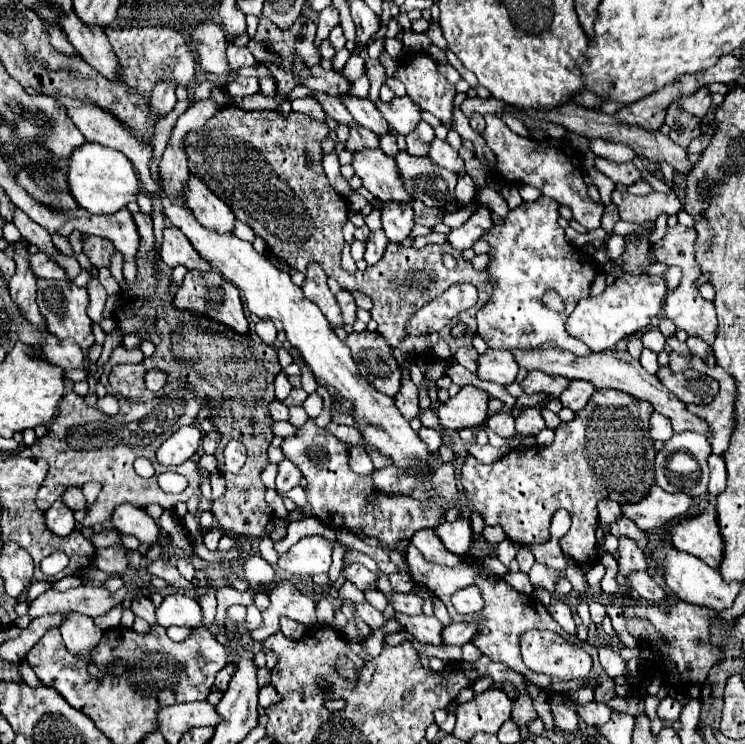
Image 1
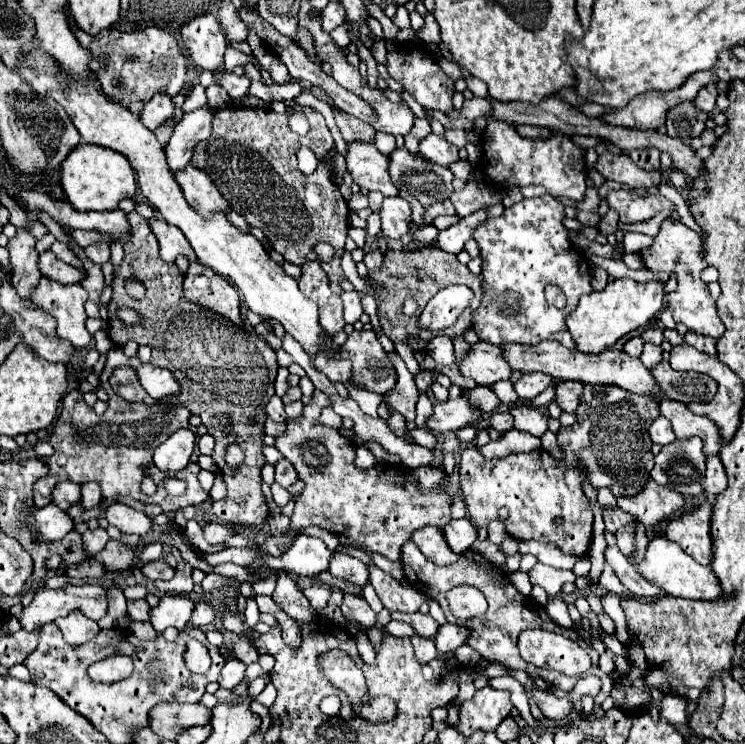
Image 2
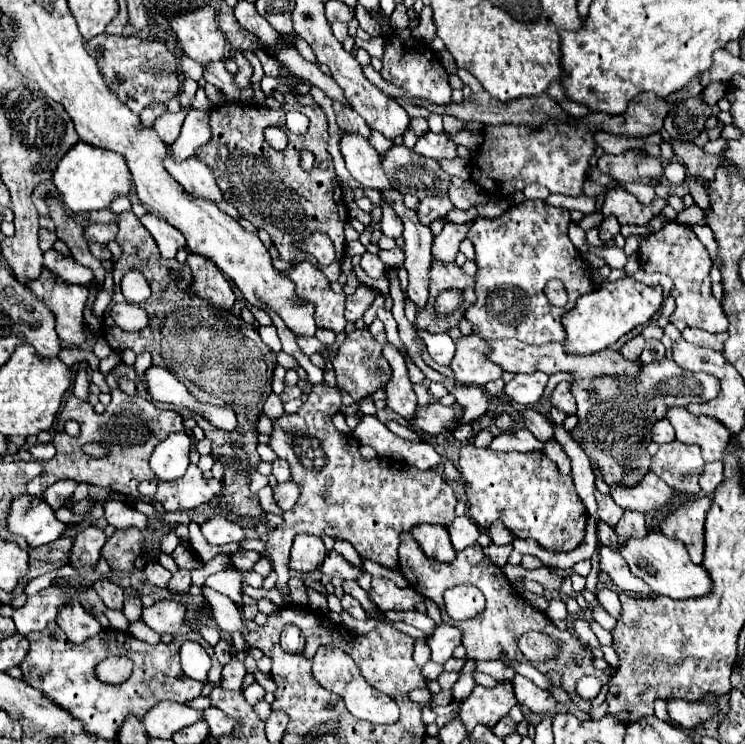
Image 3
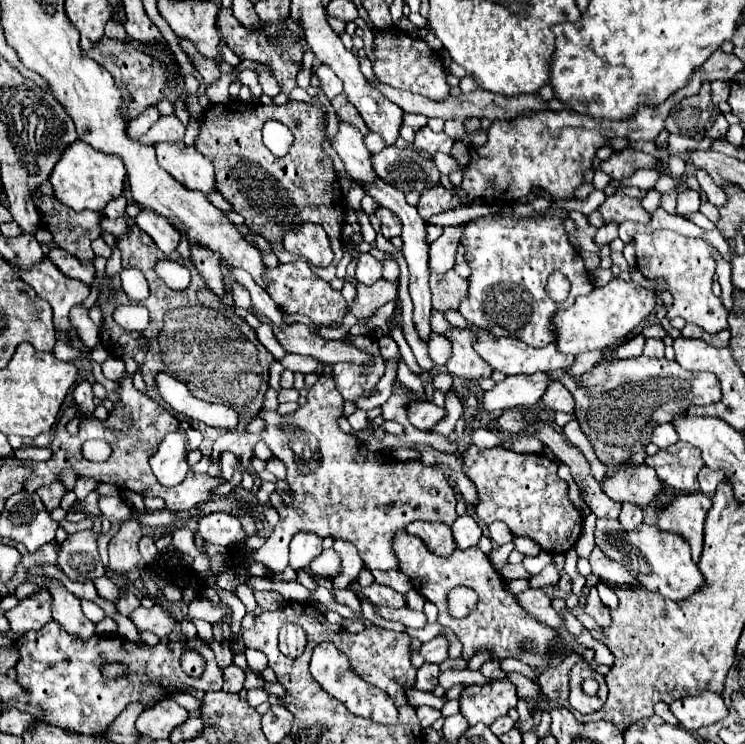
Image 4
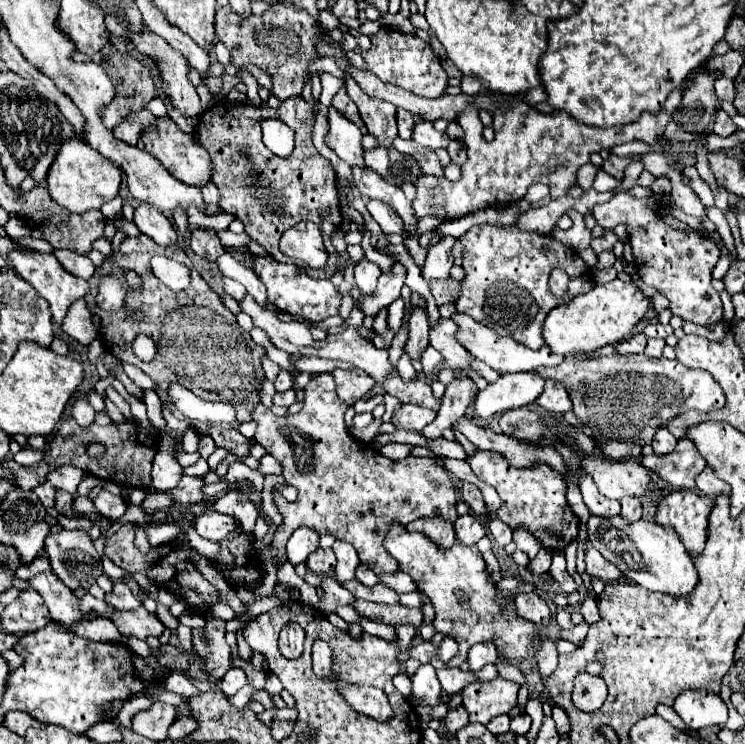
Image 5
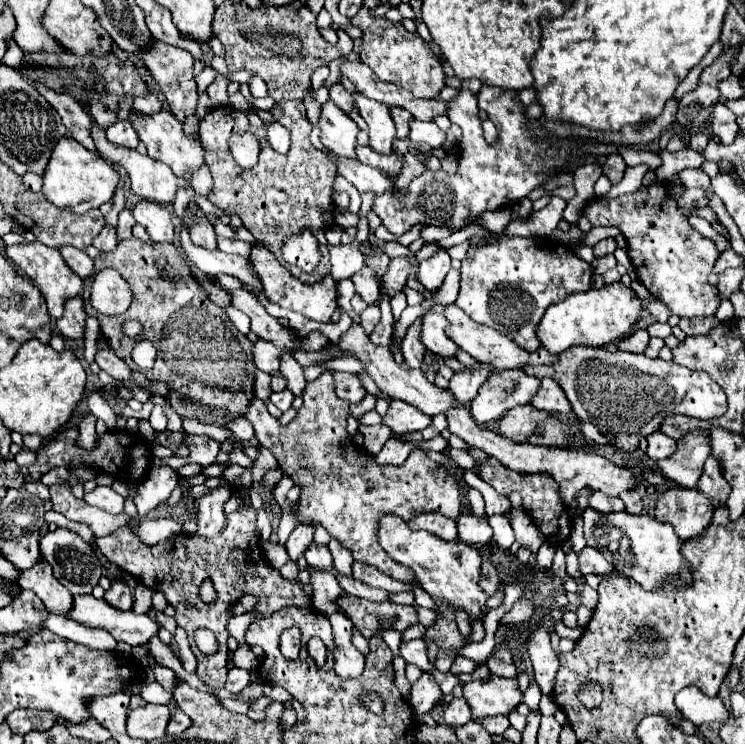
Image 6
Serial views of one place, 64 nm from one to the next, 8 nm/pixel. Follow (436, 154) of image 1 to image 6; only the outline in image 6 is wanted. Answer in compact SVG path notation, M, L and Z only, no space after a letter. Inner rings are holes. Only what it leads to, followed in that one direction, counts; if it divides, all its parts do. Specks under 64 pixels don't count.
M412 120L408 138L412 142L418 142L418 144L428 144L432 148L440 148L444 144L444 140L446 140L446 134L436 126L436 122Z

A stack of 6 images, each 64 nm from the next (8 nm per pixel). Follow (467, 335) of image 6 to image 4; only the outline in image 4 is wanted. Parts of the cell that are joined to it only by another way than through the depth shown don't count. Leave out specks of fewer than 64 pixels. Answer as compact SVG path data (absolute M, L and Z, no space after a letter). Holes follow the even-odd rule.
M470 324L470 328L476 332L476 338L478 342L474 344L474 350L498 372L504 372L508 376L514 376L514 374L534 374L536 370L540 372L552 372L552 370L568 370L572 364L574 364L574 356L568 356L568 354L562 354L558 352L556 344L548 344L544 348L532 348L516 338L496 338L492 336L490 332L484 332L484 330L478 330L474 324Z

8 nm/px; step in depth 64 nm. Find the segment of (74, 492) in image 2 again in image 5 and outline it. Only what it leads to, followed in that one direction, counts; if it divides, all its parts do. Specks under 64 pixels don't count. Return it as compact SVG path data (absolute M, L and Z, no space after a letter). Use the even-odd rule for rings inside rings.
M44 482L40 486L34 488L36 496L40 498L40 502L46 506L46 508L52 508L54 506L54 498L56 498L56 488L50 484L50 482Z

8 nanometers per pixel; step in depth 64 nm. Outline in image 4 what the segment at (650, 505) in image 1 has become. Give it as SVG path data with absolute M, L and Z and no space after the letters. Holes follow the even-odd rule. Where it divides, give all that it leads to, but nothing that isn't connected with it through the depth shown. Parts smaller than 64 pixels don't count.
M638 466L636 470L620 468L616 474L604 478L602 490L620 504L630 502L636 506L646 506L660 494L662 482L650 466Z

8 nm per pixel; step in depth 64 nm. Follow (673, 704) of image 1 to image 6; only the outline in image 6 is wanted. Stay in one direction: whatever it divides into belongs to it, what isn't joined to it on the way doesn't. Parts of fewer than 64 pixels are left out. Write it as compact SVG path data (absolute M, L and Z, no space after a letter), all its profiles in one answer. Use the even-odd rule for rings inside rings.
M688 686L676 694L676 708L684 720L692 722L694 726L702 726L708 722L726 722L728 710L718 696L706 696L700 688Z

